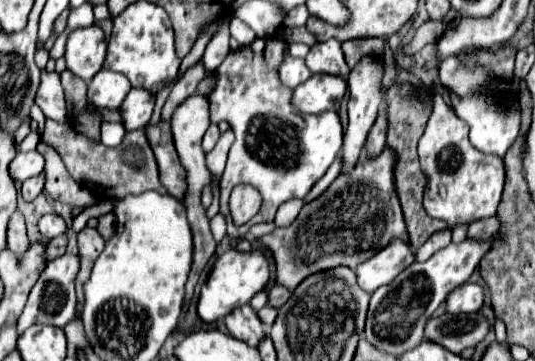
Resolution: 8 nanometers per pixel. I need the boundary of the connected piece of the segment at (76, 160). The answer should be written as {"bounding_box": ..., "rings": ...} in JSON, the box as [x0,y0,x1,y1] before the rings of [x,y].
{"bounding_box":[43,119,167,201],"rings":[[[47,119],[43,143],[53,147],[61,155],[69,175],[77,183],[93,191],[93,195],[97,195],[97,199],[101,201],[103,199],[123,199],[127,195],[141,195],[149,189],[157,193],[167,193],[165,187],[159,183],[157,161],[153,157],[153,151],[149,147],[149,141],[143,129],[129,131],[117,147],[105,147],[77,133],[71,123],[57,123],[53,119]]]}

